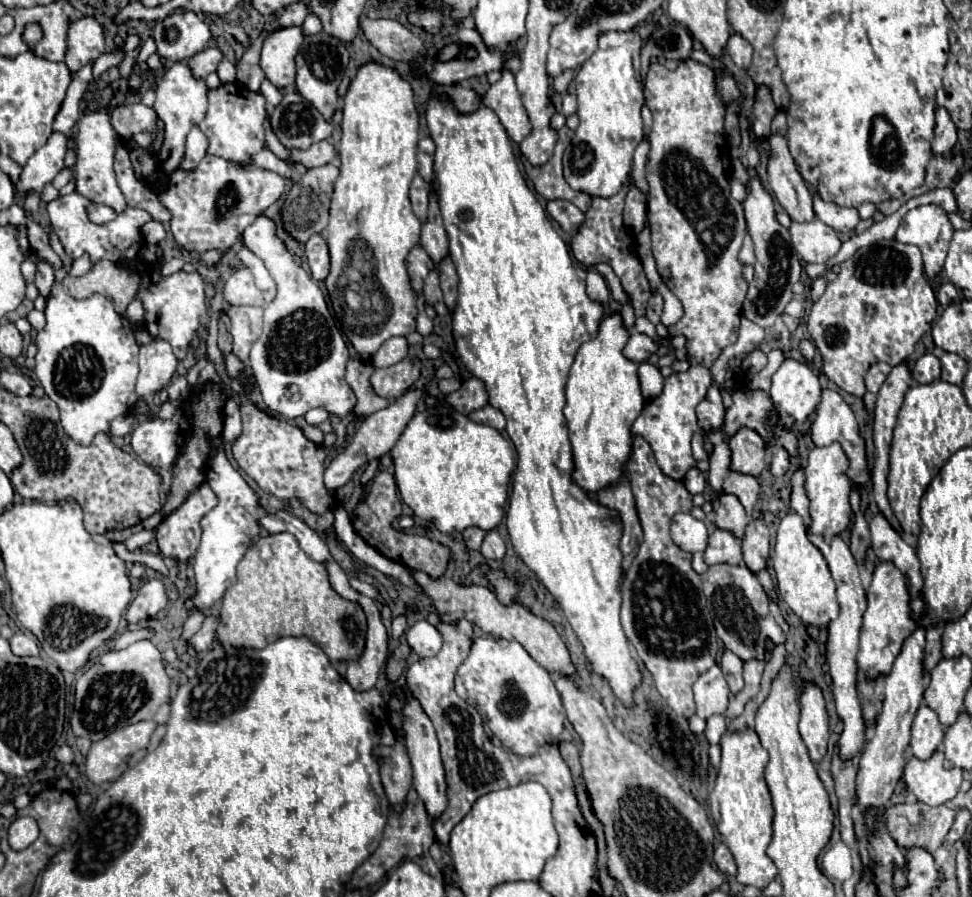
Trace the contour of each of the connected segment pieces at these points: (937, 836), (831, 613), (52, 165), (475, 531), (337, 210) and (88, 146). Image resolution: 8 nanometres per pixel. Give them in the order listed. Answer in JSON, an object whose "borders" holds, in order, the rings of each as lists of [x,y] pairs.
{"borders":[[[[903,802],[903,804],[895,804],[895,806],[887,806],[885,816],[887,816],[887,830],[889,830],[891,838],[897,842],[897,846],[901,846],[901,848],[919,846],[929,852],[935,852],[945,842],[949,828],[953,826],[955,810],[951,810],[945,804],[933,808],[923,802]]],[[[789,512],[779,528],[777,528],[777,542],[771,556],[773,570],[777,574],[777,592],[785,600],[785,604],[805,622],[817,628],[827,626],[839,614],[839,604],[835,598],[835,582],[831,578],[829,566],[819,552],[807,538],[807,528],[803,518],[797,512]]],[[[53,132],[47,140],[45,146],[41,146],[27,162],[27,166],[23,166],[23,172],[21,172],[21,178],[17,182],[17,194],[19,196],[25,196],[29,190],[35,190],[35,192],[41,192],[43,186],[47,182],[51,182],[59,172],[61,168],[65,166],[63,160],[65,160],[65,154],[67,154],[67,142],[69,138],[65,134],[59,134],[59,132]]],[[[475,526],[473,528],[467,528],[463,532],[463,540],[465,540],[467,548],[471,548],[471,550],[479,550],[479,546],[483,542],[483,536],[485,536],[485,532],[481,528],[475,528]]],[[[369,62],[365,66],[359,68],[357,72],[357,78],[349,84],[349,90],[345,94],[345,108],[343,108],[343,124],[341,124],[341,130],[343,130],[343,138],[341,138],[341,148],[339,148],[339,156],[341,156],[341,176],[337,178],[335,182],[335,192],[333,192],[333,198],[331,198],[331,222],[329,226],[325,228],[327,236],[327,246],[329,246],[329,256],[331,256],[331,272],[329,276],[325,278],[325,286],[327,286],[327,292],[331,296],[331,306],[335,310],[335,316],[337,320],[341,322],[341,330],[345,332],[345,336],[349,338],[349,342],[353,344],[353,348],[359,352],[361,360],[369,362],[375,352],[379,350],[379,346],[389,340],[391,336],[407,336],[411,332],[415,332],[415,318],[417,318],[417,298],[415,298],[415,292],[411,288],[411,280],[409,280],[409,274],[407,274],[407,254],[413,246],[419,244],[419,234],[421,234],[421,222],[417,220],[417,216],[413,214],[411,210],[411,202],[409,202],[409,184],[417,172],[417,136],[419,136],[419,114],[415,110],[415,100],[413,100],[413,90],[409,86],[409,82],[405,82],[395,70],[391,68],[385,68],[381,64],[375,64],[375,62]]],[[[102,111],[85,114],[77,124],[77,162],[75,162],[75,192],[89,198],[91,202],[101,202],[111,206],[117,214],[125,210],[127,202],[115,180],[115,151],[119,138],[111,128],[110,116]]]]}

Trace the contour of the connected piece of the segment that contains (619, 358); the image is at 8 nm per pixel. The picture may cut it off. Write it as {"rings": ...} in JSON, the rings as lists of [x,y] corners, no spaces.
{"rings":[[[619,314],[605,318],[599,324],[597,338],[585,342],[579,348],[567,380],[565,418],[575,462],[571,480],[579,484],[579,488],[583,488],[589,496],[595,496],[599,490],[619,484],[619,478],[623,476],[625,466],[631,458],[631,426],[645,406],[637,376],[639,364],[623,356],[627,338],[629,334],[623,328]]]}

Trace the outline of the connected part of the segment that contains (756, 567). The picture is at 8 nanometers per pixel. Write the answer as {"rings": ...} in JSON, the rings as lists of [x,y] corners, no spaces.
{"rings":[[[755,516],[753,522],[747,526],[743,538],[743,560],[753,574],[759,574],[763,568],[769,566],[769,530],[761,516]]]}

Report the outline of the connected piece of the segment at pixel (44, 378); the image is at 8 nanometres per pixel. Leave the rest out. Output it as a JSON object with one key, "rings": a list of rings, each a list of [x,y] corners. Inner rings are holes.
{"rings":[[[55,282],[45,306],[47,326],[37,334],[35,374],[45,394],[59,406],[65,432],[81,446],[89,446],[97,432],[109,432],[113,418],[135,410],[135,380],[139,374],[133,326],[115,312],[113,302],[101,294],[85,300],[71,298]]]}

